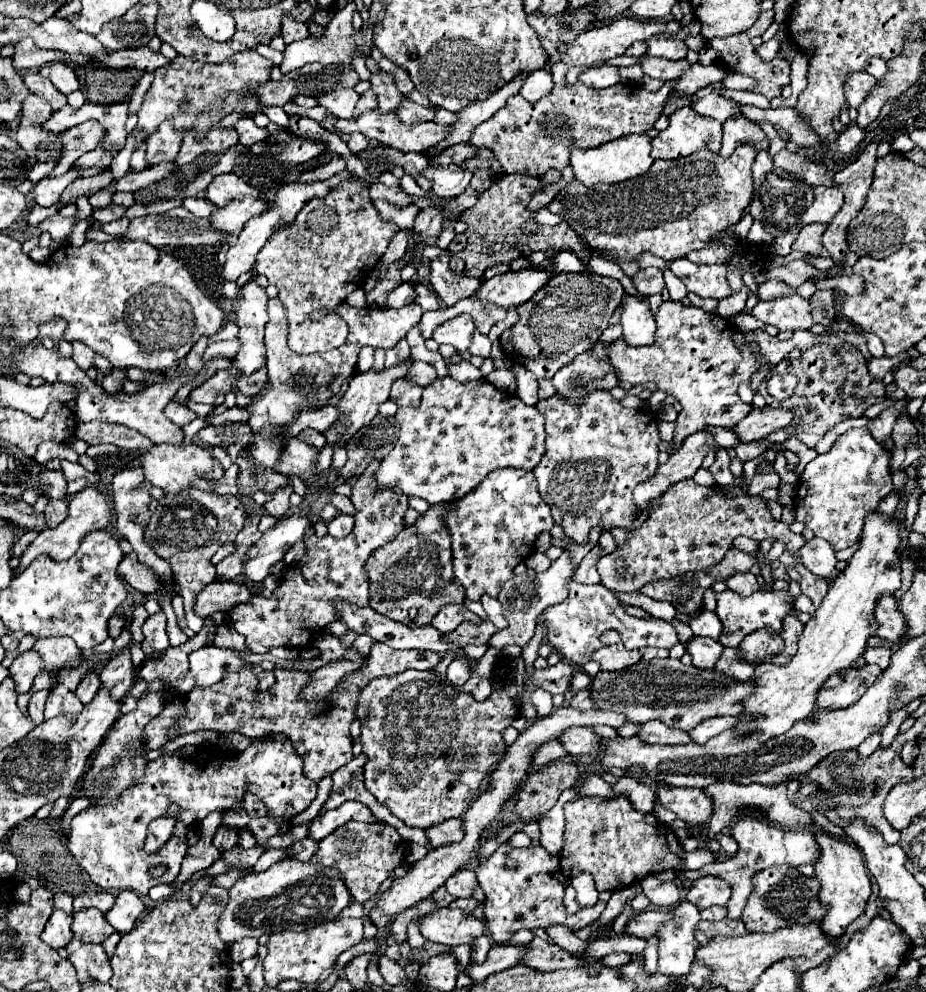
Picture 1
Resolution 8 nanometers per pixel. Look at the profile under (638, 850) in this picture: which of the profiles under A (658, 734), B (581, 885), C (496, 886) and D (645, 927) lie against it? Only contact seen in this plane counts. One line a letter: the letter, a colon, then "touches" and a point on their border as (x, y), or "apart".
A: apart
B: touches (590, 876)
C: touches (559, 862)
D: touches (660, 908)

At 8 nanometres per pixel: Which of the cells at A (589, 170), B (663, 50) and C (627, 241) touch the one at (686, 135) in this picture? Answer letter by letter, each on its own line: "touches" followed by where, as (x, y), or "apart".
A: touches (651, 150)
B: apart
C: touches (688, 155)

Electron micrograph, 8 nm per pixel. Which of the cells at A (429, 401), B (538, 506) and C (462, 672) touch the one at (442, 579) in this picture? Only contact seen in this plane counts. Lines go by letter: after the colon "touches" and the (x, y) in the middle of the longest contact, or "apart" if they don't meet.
A: touches (441, 502)
B: touches (451, 551)
C: apart

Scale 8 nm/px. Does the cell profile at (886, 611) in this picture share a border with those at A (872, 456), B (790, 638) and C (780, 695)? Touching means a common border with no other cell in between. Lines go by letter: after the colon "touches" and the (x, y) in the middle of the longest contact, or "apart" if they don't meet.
A: apart
B: apart
C: touches (874, 609)

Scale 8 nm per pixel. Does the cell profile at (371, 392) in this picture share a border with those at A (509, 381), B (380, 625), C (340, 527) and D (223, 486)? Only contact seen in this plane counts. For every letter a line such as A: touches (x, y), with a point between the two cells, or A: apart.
A: apart
B: apart
C: apart
D: apart

